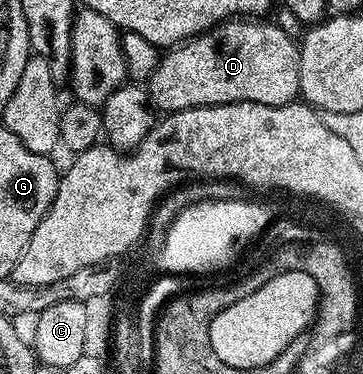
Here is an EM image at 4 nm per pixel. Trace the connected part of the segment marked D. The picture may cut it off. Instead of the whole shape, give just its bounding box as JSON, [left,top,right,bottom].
[145,18,299,113]

